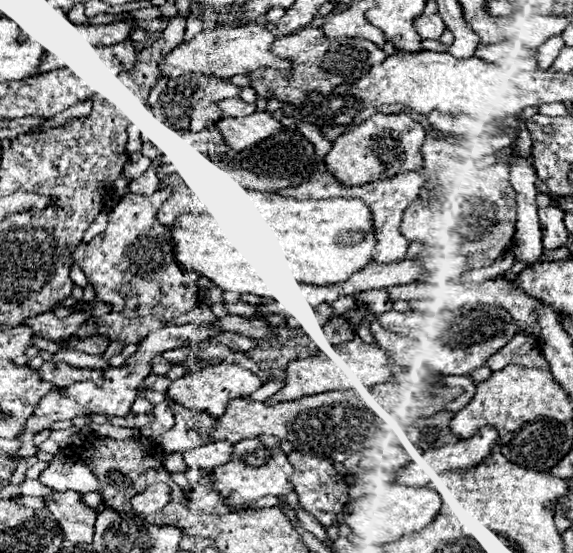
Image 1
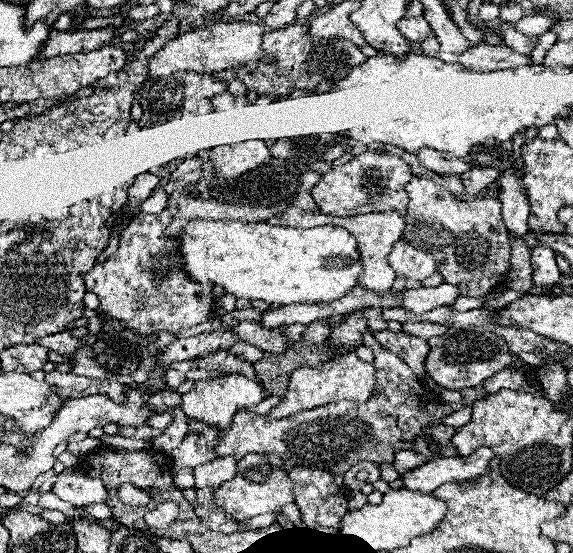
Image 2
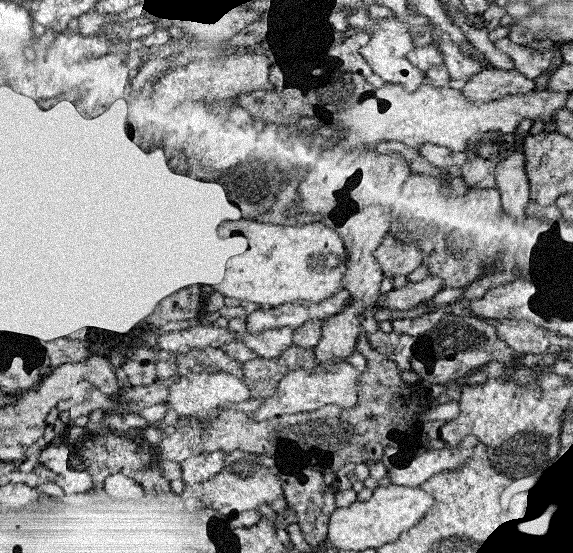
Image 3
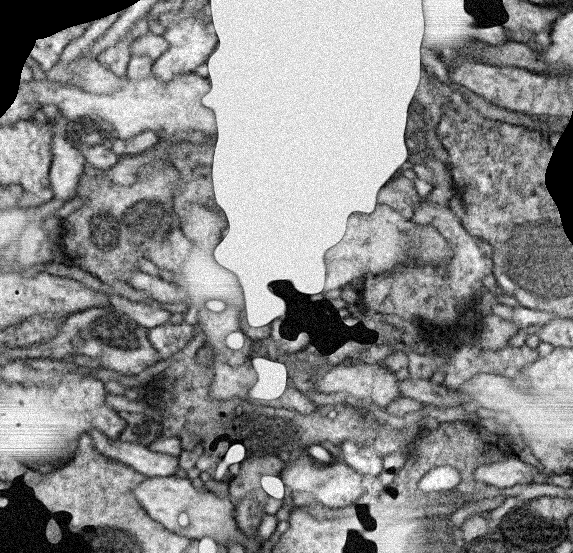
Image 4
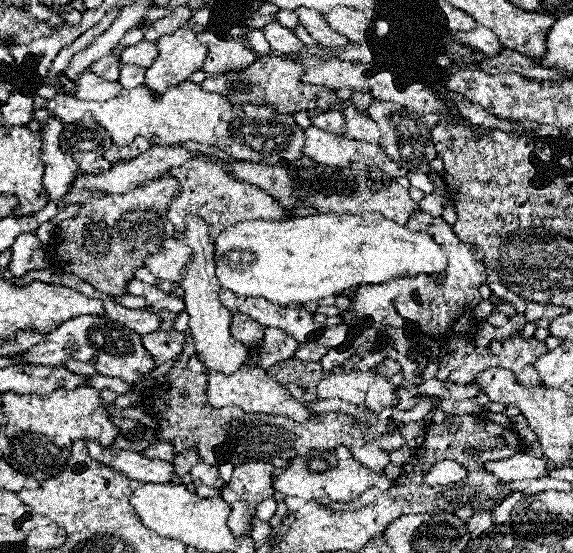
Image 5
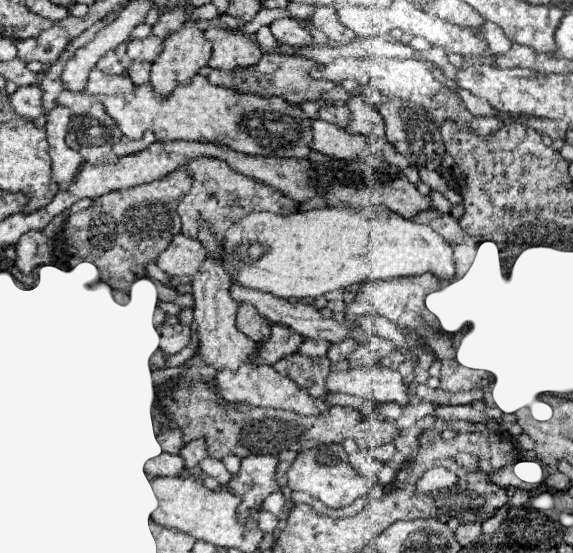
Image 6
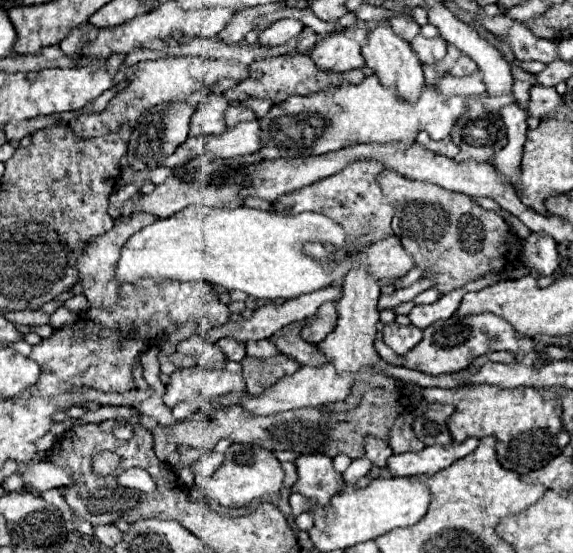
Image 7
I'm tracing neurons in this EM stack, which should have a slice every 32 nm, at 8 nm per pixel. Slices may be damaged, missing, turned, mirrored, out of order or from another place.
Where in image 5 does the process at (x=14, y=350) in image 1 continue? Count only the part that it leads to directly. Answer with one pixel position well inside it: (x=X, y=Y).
(x=572, y=326)

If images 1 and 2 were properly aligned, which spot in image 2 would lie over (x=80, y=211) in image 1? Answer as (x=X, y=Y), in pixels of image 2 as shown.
(x=89, y=238)

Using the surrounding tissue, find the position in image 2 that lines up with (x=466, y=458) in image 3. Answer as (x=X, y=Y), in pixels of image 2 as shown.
(x=479, y=469)

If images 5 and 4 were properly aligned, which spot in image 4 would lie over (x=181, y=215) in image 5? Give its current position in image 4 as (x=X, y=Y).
(x=188, y=209)

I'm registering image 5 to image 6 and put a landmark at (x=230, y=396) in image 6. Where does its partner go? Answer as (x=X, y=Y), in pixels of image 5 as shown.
(x=223, y=402)

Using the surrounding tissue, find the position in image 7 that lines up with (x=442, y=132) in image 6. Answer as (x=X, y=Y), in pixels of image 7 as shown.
(x=130, y=132)

